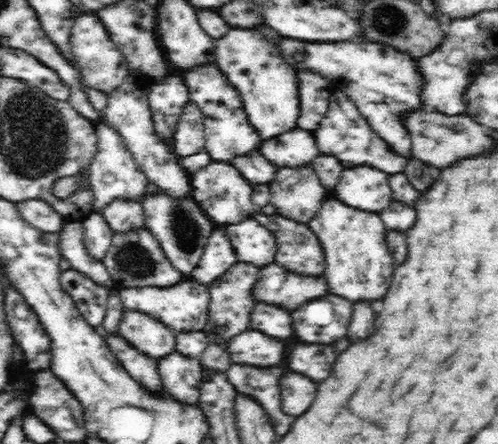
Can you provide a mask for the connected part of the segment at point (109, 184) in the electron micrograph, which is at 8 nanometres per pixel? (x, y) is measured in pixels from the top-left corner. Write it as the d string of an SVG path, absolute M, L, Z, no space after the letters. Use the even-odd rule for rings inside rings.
M98 122L95 124L97 141L97 154L93 162L86 170L86 182L94 194L94 208L100 212L113 199L130 199L141 202L142 196L146 193L148 178L135 162L131 151L125 146L123 138L107 124Z

